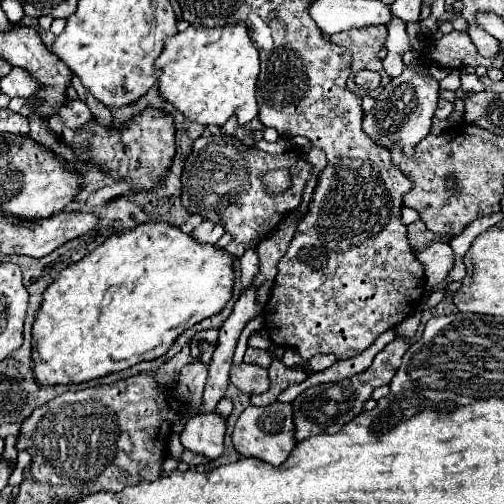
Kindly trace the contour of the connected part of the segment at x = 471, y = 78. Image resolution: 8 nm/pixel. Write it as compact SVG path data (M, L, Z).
M465 73L461 75L462 89L465 92L481 92L485 90L484 84L480 81L476 74Z

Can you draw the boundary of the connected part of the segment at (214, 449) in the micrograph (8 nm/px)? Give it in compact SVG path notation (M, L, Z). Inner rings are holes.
M201 413L187 421L181 443L193 453L201 453L209 459L217 459L223 453L223 439L227 431L227 419L217 413Z

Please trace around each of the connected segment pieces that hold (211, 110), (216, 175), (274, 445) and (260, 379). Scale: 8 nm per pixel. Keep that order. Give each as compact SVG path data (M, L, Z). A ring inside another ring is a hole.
M243 23L211 29L187 27L187 31L165 41L155 67L159 69L159 97L193 123L221 127L231 115L237 115L239 125L245 127L257 117L255 83L259 75L259 51L251 45L251 37Z
M209 135L199 137L193 143L191 155L185 159L181 175L181 203L189 213L201 215L203 219L221 223L233 241L225 251L237 259L243 257L247 249L257 249L259 241L267 237L295 207L301 203L303 185L311 175L311 165L301 157L299 151L289 149L281 155L269 155L257 147L247 147L239 139L229 135ZM287 167L291 171L293 185L281 195L267 195L259 177L271 169Z
M271 403L259 409L245 409L233 429L233 445L241 457L257 457L271 465L281 465L295 447L295 425L291 403Z
M243 363L239 367L231 367L231 383L243 393L265 393L269 389L267 369L259 365Z

